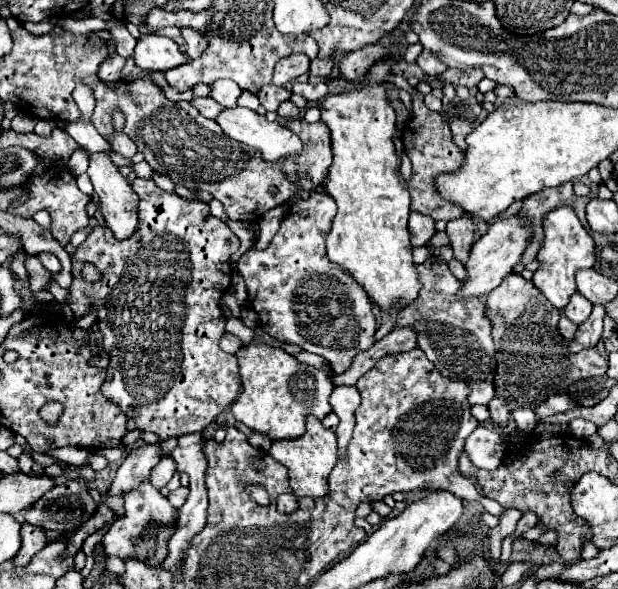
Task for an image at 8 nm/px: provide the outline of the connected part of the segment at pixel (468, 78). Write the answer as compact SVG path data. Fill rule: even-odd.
M448 69L442 75L436 75L434 79L442 81L442 83L452 83L456 85L464 85L468 87L470 95L478 93L478 83L484 79L484 73L480 69L466 69L466 71L458 71L458 69Z

